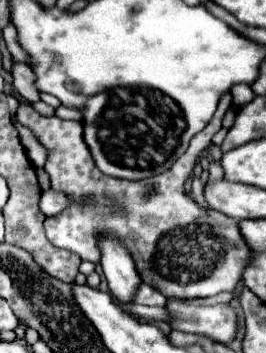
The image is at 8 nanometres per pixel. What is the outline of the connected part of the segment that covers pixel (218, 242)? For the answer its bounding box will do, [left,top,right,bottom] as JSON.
[16,94,250,300]

